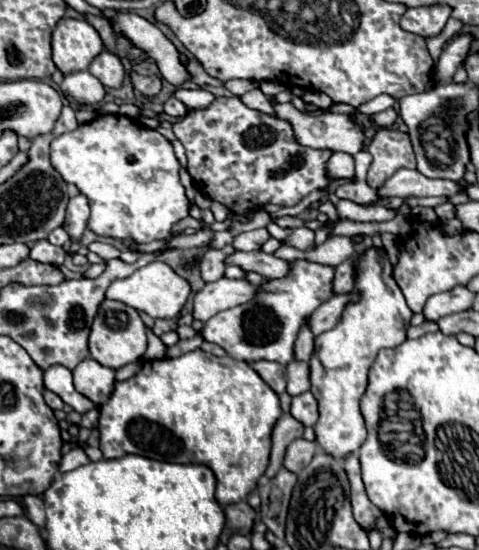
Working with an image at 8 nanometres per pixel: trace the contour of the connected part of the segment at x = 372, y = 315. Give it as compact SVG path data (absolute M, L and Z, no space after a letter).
M370 246L356 258L356 282L352 292L358 294L358 300L348 302L340 322L314 338L314 354L324 370L322 376L312 376L312 394L320 410L314 430L316 442L334 458L356 452L366 440L358 404L368 386L368 370L378 350L400 346L400 342L406 340L406 330L414 316L392 276L392 262L384 248Z

